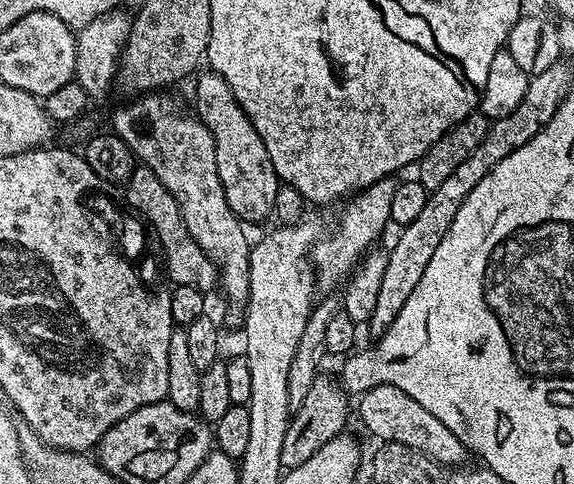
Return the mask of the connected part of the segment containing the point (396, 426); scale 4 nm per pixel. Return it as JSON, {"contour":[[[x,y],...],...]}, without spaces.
{"contour":[[[375,385],[367,393],[358,398],[359,417],[363,420],[363,425],[375,437],[380,437],[380,442],[386,443],[405,443],[405,447],[413,447],[421,451],[429,459],[433,459],[442,465],[459,467],[464,464],[463,461],[469,457],[469,450],[437,419],[437,415],[432,415],[430,411],[425,411],[417,399],[409,399],[401,387],[392,385]]]}

